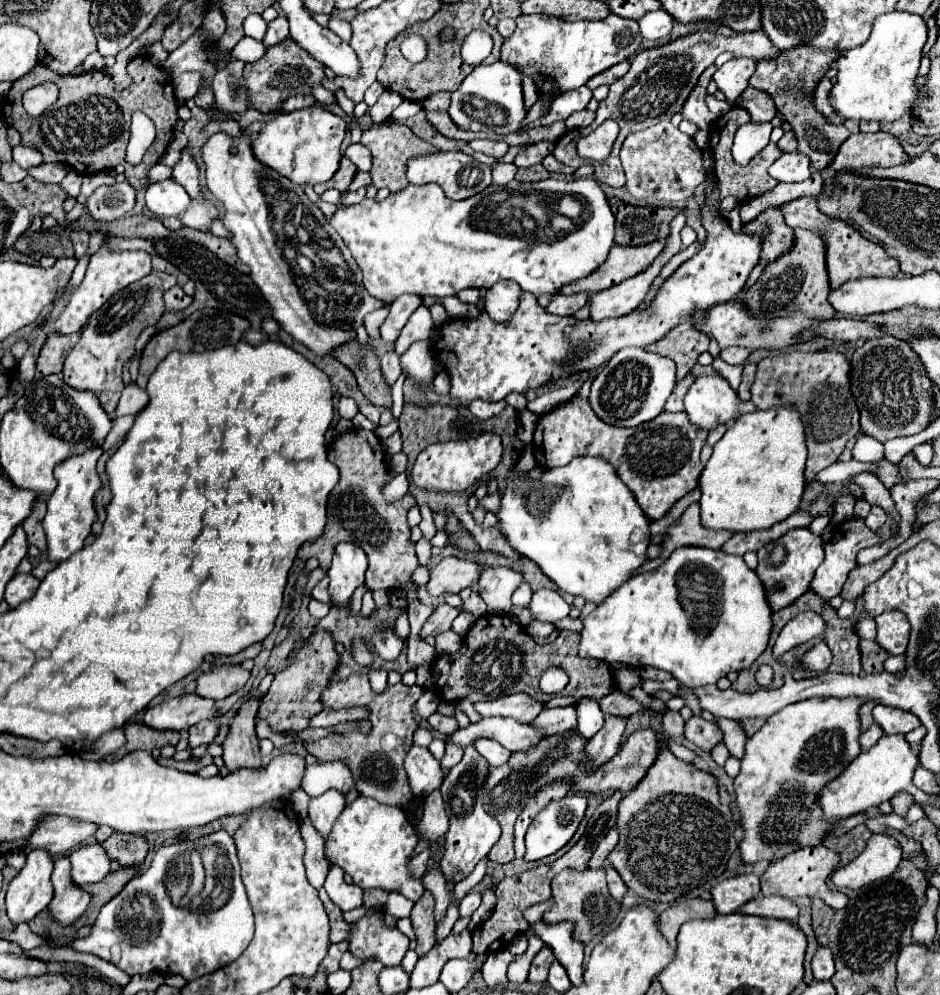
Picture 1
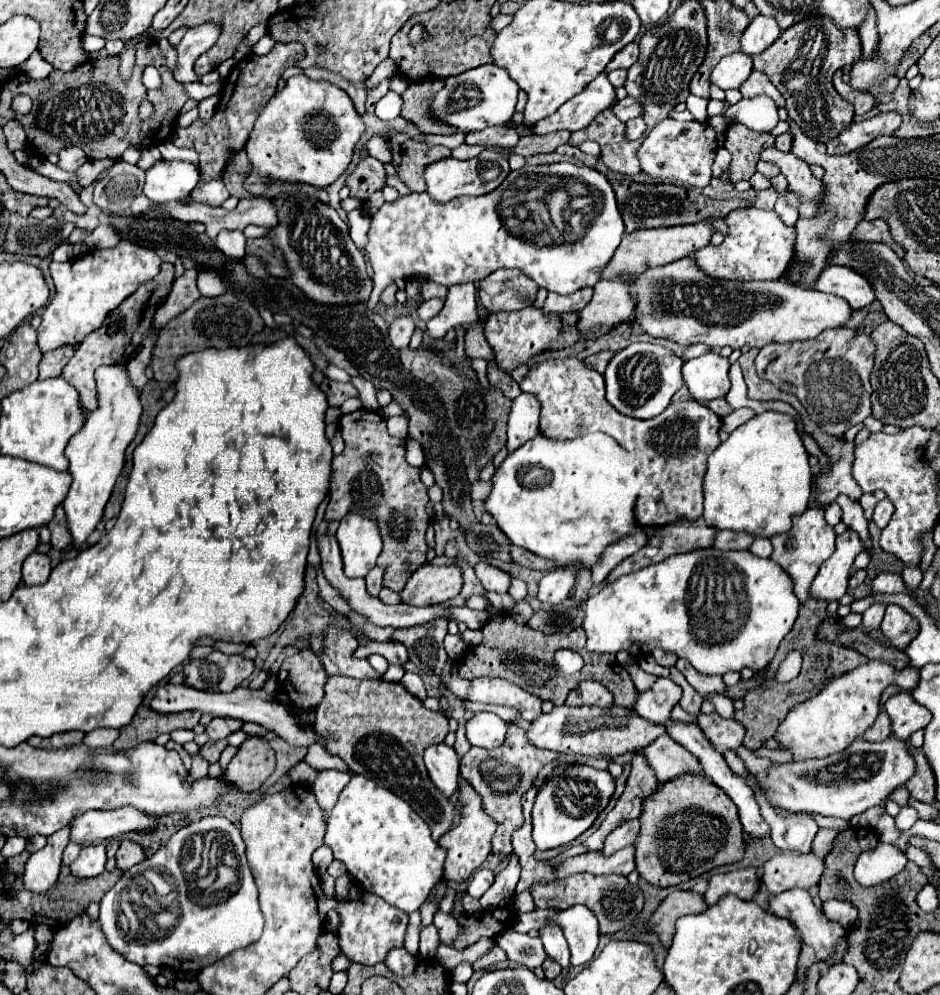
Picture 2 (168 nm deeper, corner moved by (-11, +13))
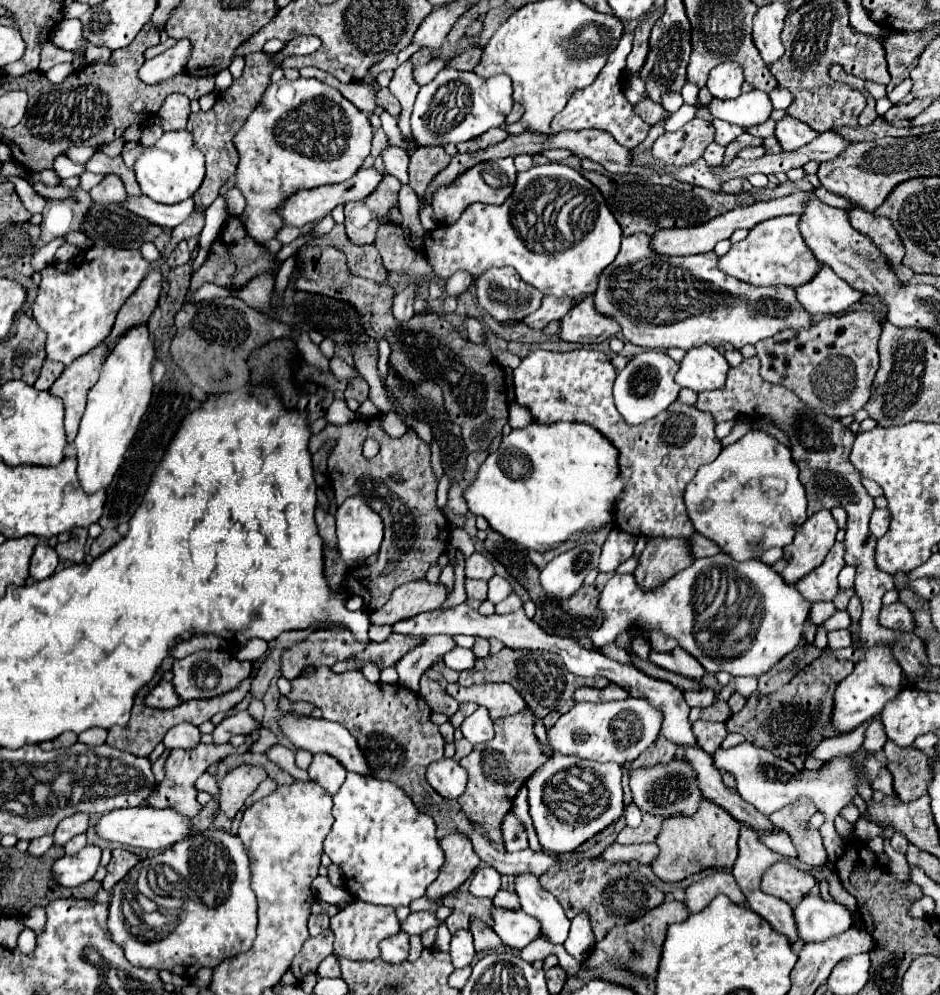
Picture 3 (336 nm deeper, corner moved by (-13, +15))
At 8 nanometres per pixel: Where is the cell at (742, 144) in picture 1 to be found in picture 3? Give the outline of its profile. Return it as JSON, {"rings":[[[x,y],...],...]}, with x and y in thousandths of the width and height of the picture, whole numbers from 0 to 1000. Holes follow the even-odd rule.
{"rings":[[[798,90],[794,94],[787,94],[779,101],[757,101],[753,105],[755,113],[777,125],[785,125],[789,129],[813,125],[821,115],[821,103],[819,96],[811,90]]]}

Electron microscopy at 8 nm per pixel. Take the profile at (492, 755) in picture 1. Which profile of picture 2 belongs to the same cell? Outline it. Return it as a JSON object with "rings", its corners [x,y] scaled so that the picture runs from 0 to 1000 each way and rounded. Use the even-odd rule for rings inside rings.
{"rings":[[[509,716],[496,726],[496,742],[509,752],[530,752],[538,740],[538,726],[523,716]]]}

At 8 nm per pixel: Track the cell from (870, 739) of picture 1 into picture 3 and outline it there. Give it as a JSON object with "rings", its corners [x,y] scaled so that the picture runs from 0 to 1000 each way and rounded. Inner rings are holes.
{"rings":[[[928,724],[926,730],[921,732],[921,742],[919,742],[919,748],[917,752],[923,754],[923,756],[936,756],[943,748],[943,736],[940,736],[940,730],[936,724]]]}

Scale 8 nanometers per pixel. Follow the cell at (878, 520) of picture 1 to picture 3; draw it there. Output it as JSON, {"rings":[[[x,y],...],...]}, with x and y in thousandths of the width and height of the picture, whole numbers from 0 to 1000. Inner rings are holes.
{"rings":[[[932,511],[928,515],[928,523],[926,523],[928,539],[938,541],[945,535],[945,527],[947,527],[947,513],[945,511]]]}

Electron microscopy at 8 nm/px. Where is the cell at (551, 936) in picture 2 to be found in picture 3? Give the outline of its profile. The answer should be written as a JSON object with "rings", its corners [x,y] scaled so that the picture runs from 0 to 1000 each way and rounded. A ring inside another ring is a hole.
{"rings":[[[553,878],[549,882],[549,898],[553,901],[555,915],[572,923],[577,935],[574,941],[587,949],[600,949],[606,933],[606,925],[596,913],[594,905],[574,890],[570,880]]]}

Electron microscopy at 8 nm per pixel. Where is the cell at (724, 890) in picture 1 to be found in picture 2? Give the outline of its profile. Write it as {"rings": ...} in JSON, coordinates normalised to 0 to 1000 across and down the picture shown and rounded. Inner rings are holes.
{"rings":[[[794,872],[794,874],[779,874],[772,878],[760,878],[753,884],[753,894],[749,896],[749,905],[753,911],[766,905],[770,898],[781,898],[787,905],[800,905],[806,892],[806,874]]]}

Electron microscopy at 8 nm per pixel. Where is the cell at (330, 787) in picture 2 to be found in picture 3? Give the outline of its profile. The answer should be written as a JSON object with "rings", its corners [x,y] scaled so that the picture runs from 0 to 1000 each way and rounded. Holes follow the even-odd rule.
{"rings":[[[336,758],[328,772],[328,780],[332,786],[340,788],[351,800],[355,800],[355,796],[360,796],[364,786],[368,784],[368,772],[355,760]]]}

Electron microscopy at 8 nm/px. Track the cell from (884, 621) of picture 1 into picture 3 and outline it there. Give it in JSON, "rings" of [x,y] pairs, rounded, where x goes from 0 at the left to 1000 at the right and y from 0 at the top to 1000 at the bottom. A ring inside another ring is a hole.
{"rings":[[[960,605],[938,609],[936,627],[940,631],[949,631],[949,633],[957,633],[957,635],[972,635],[972,631],[974,631],[970,615]]]}

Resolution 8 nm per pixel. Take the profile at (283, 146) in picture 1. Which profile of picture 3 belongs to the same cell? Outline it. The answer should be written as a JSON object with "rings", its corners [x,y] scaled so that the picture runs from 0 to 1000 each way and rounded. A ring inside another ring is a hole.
{"rings":[[[317,78],[289,82],[272,111],[251,135],[255,155],[251,189],[262,199],[262,233],[272,243],[283,243],[300,229],[291,213],[309,195],[321,189],[357,185],[374,179],[394,155],[396,127],[391,115],[381,111],[357,88],[336,80]]]}

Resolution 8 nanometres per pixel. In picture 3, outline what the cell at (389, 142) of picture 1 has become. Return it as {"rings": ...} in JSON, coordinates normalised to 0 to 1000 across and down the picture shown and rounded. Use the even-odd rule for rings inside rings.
{"rings":[[[457,147],[457,149],[443,149],[440,155],[436,157],[436,187],[445,197],[449,199],[462,177],[472,171],[479,165],[479,157],[472,153],[470,147]]]}

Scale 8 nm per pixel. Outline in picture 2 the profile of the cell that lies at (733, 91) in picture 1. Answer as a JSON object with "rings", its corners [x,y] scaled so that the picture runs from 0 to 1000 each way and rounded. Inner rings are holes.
{"rings":[[[783,52],[783,54],[770,56],[762,64],[762,68],[755,74],[755,82],[768,90],[787,88],[791,80],[798,76],[798,72],[800,72],[800,56],[791,52]]]}

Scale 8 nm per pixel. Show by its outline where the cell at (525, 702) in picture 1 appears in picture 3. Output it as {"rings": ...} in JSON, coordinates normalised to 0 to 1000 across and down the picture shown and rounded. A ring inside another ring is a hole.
{"rings":[[[540,685],[504,687],[498,691],[489,687],[477,687],[474,695],[487,706],[506,706],[509,710],[519,712],[523,724],[551,718],[562,712],[557,702]]]}

